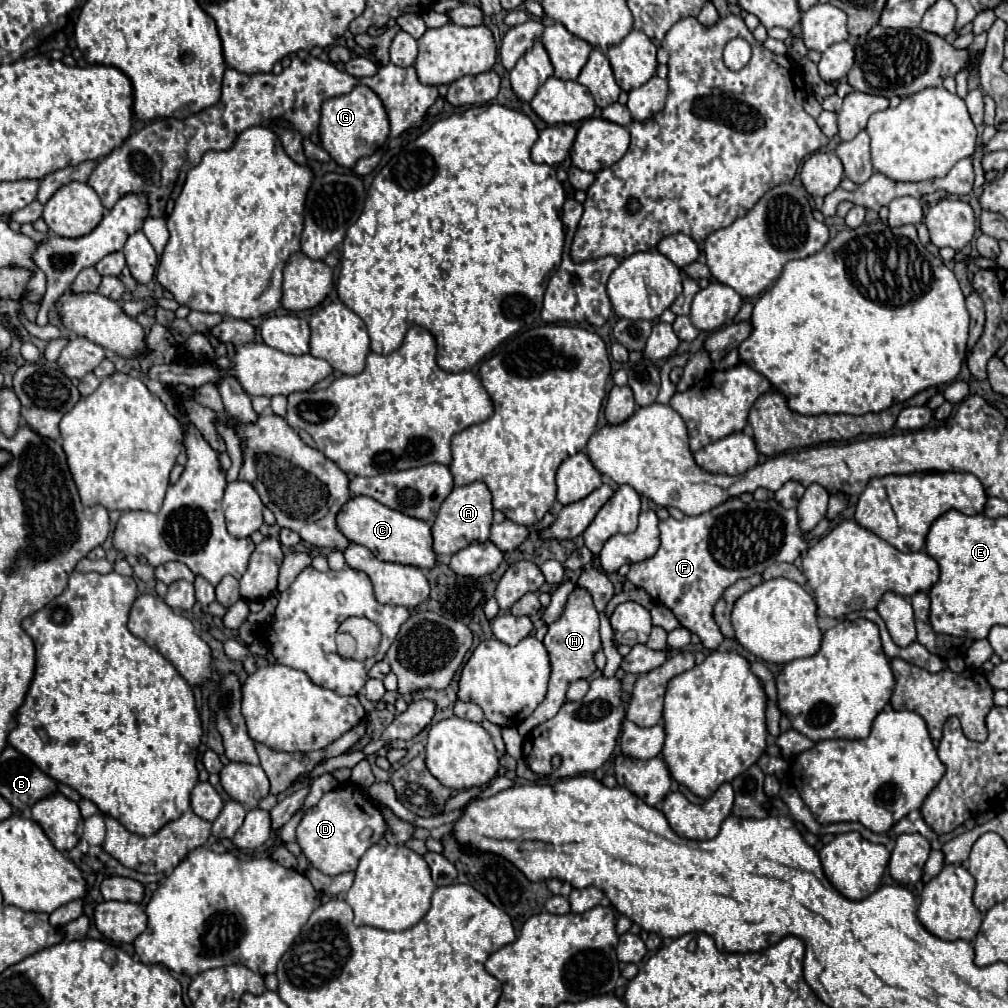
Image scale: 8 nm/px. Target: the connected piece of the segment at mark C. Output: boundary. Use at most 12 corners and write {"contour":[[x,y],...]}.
{"contour":[[373,498],[337,514],[349,542],[383,562],[437,566],[429,524]]}

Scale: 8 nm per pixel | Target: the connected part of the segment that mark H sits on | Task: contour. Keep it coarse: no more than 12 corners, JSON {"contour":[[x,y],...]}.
{"contour":[[585,588],[569,594],[543,644],[549,690],[519,724],[521,736],[553,718],[571,682],[597,670],[599,612]]}

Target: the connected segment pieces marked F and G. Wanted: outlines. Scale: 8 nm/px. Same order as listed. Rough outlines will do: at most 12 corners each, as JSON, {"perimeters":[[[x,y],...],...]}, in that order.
{"perimeters":[[[739,498],[659,522],[627,578],[717,650],[725,588],[793,562],[797,510]],[[365,84],[327,98],[319,138],[343,168],[389,136],[381,98]]]}

